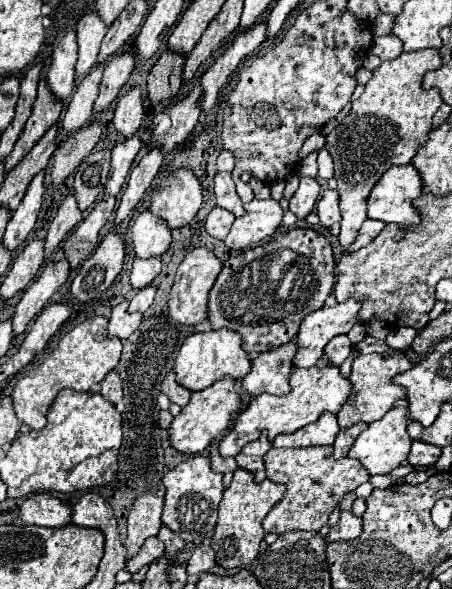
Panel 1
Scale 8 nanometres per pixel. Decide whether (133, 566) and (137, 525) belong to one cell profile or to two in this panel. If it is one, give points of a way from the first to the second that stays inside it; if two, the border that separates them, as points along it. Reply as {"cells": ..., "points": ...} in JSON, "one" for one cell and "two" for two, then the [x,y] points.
{"cells":"two","points":[[127,560],[132,559],[132,557],[135,557],[140,552],[146,539],[158,536]]}

